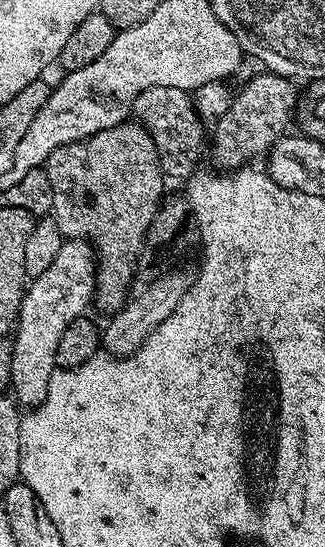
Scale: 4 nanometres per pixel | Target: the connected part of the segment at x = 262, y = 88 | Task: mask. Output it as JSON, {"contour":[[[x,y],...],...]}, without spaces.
{"contour":[[[260,73],[241,92],[232,96],[229,109],[225,115],[216,120],[217,129],[213,133],[213,159],[221,169],[245,169],[250,166],[252,159],[264,156],[272,149],[274,143],[278,143],[282,135],[290,130],[295,119],[299,87],[296,82],[282,75],[272,73]]]}

